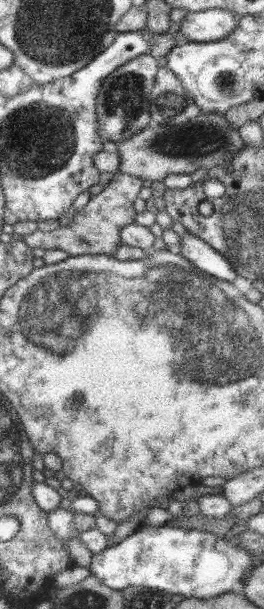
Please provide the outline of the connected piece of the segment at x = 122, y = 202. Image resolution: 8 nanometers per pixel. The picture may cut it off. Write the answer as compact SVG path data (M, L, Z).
M116 173L108 184L103 186L100 193L92 195L82 209L76 211L70 223L62 225L52 232L36 230L29 236L23 237L23 242L32 249L60 250L68 257L83 255L107 255L113 253L121 246L119 233L123 226L134 221L136 213L132 209L132 202L140 192L142 179L127 174Z

